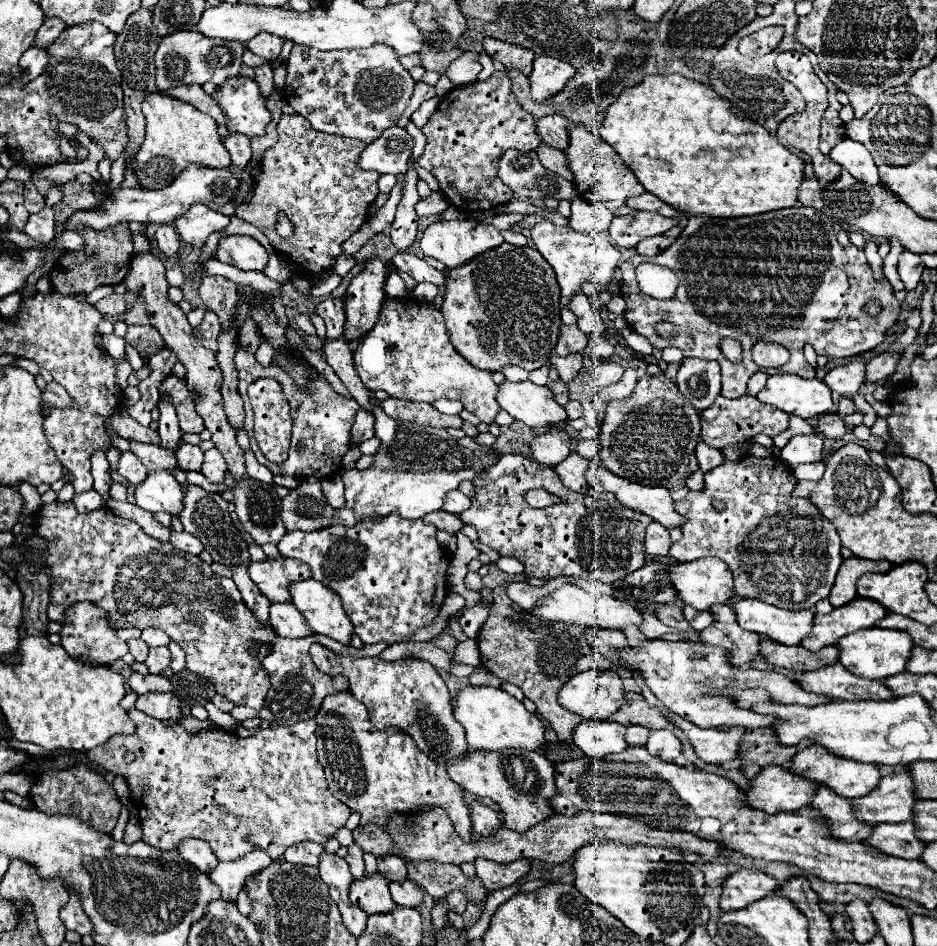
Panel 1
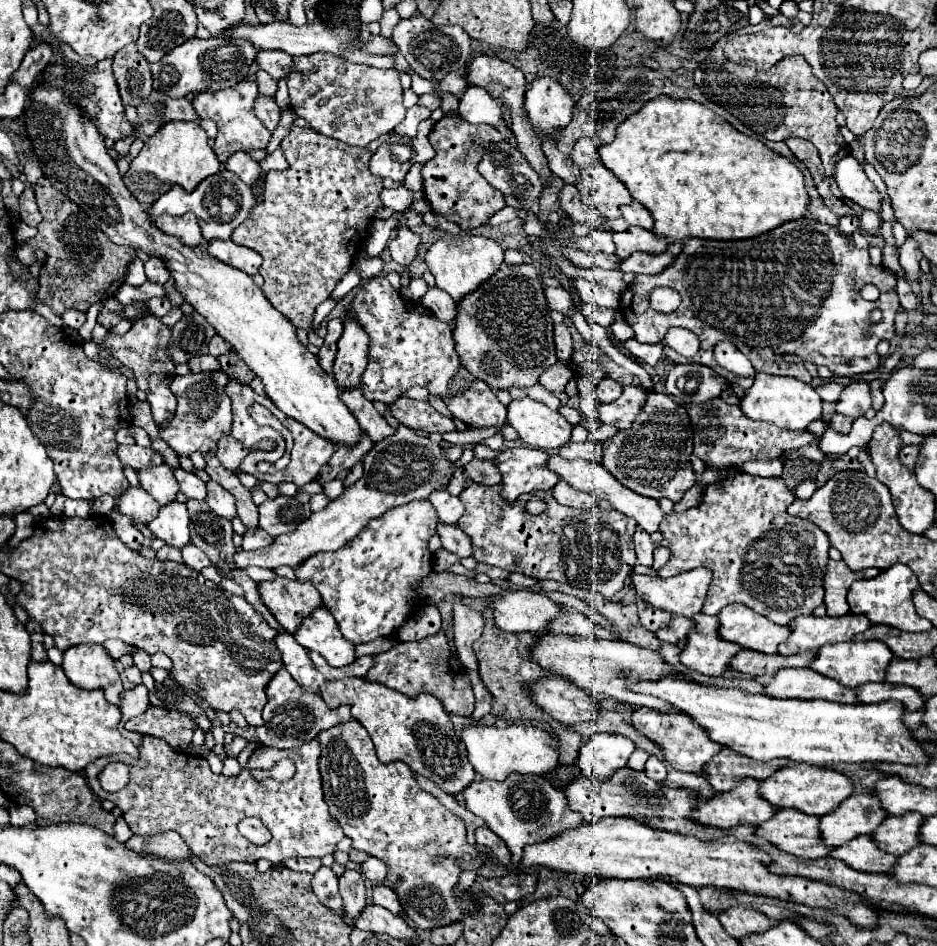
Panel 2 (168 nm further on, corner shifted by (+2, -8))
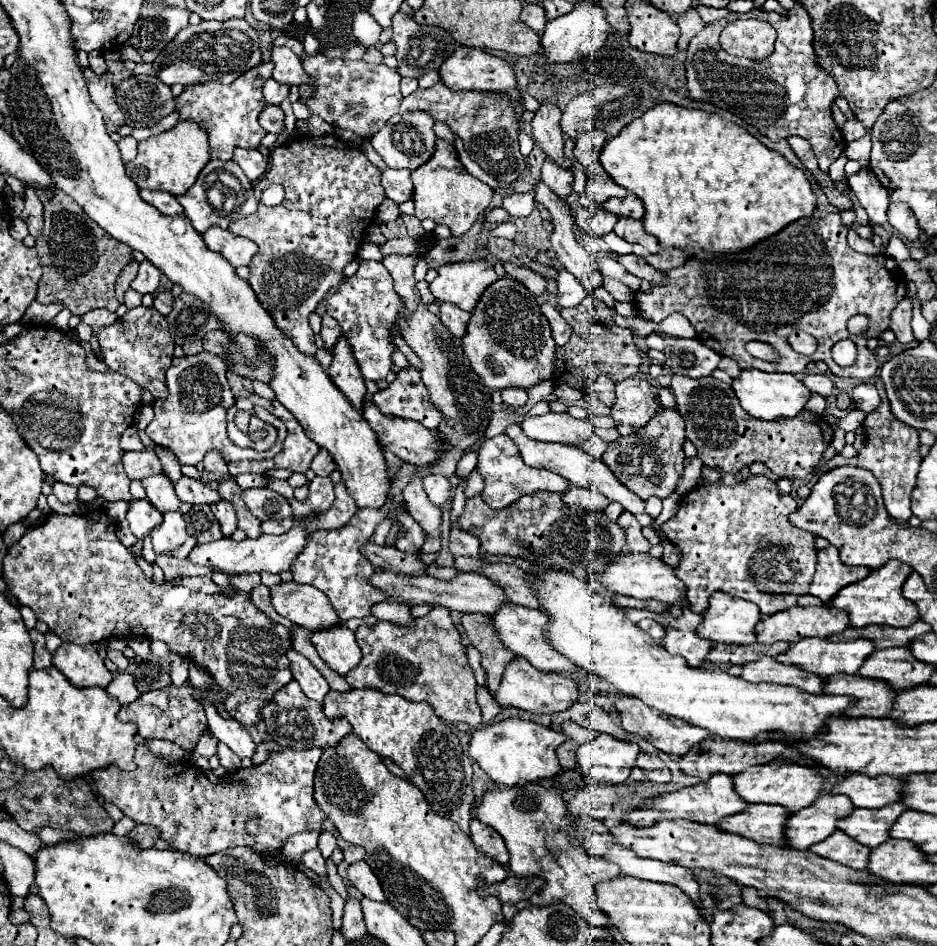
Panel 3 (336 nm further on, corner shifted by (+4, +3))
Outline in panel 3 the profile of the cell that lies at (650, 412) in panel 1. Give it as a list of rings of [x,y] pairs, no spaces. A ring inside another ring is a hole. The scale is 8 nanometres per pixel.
[[[664,409],[656,413],[656,421],[650,421],[644,429],[640,429],[640,433],[634,433],[632,437],[620,437],[618,441],[610,443],[602,461],[610,467],[616,479],[640,499],[646,501],[652,495],[656,495],[658,499],[666,499],[674,491],[676,481],[680,479],[680,473],[684,469],[684,441],[684,421],[680,413]]]

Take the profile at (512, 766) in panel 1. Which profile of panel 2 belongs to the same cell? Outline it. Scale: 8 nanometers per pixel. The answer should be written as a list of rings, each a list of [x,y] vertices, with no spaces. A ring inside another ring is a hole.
[[[512,772],[502,782],[488,778],[474,780],[462,792],[462,798],[464,798],[464,806],[476,816],[484,818],[486,826],[506,842],[506,846],[512,852],[514,866],[518,866],[522,858],[522,848],[526,844],[544,842],[562,830],[576,828],[582,824],[582,816],[578,816],[568,808],[566,796],[560,790],[556,790],[544,776],[536,776],[536,774],[522,776],[518,772]]]

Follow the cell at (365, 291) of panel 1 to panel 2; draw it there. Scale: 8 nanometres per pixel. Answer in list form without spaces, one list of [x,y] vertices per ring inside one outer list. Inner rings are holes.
[[[350,314],[344,318],[344,332],[338,340],[338,354],[334,360],[334,378],[340,388],[358,386],[362,368],[368,360],[368,334]]]

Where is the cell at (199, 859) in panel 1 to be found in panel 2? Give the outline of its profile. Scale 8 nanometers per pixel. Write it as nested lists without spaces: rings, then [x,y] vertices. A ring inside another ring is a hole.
[[[162,832],[150,840],[140,838],[140,836],[132,836],[132,838],[128,838],[128,842],[124,846],[134,852],[150,852],[150,854],[162,856],[166,860],[192,860],[192,858],[196,858],[192,854],[192,850],[188,848],[188,844],[178,836],[178,832]]]

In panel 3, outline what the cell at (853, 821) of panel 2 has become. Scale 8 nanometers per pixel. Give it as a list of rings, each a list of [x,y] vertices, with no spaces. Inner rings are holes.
[[[820,795],[812,805],[790,813],[784,823],[784,839],[792,849],[808,849],[836,831],[836,821],[852,813],[852,801],[844,795]]]

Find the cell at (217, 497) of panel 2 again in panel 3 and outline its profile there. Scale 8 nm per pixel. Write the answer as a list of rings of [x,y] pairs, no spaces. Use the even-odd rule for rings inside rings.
[[[222,499],[220,505],[212,505],[212,511],[214,511],[214,517],[220,523],[222,535],[224,537],[232,537],[232,533],[236,531],[236,513],[234,513],[232,505],[228,505],[228,501]]]

